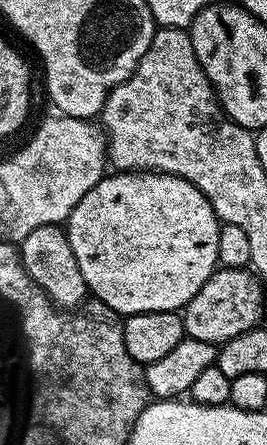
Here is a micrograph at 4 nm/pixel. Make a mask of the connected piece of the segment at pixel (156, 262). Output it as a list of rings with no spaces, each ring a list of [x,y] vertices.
[[[121,171],[119,173],[105,174],[104,178],[74,205],[70,217],[66,221],[66,230],[70,249],[74,249],[74,257],[78,260],[78,269],[82,269],[82,277],[86,281],[89,292],[99,302],[105,303],[110,309],[114,309],[121,317],[137,315],[138,313],[154,313],[155,311],[179,312],[206,285],[209,277],[218,269],[220,258],[218,257],[218,233],[221,229],[221,222],[216,218],[210,201],[190,181],[186,181],[177,175],[164,175],[161,171]]]

